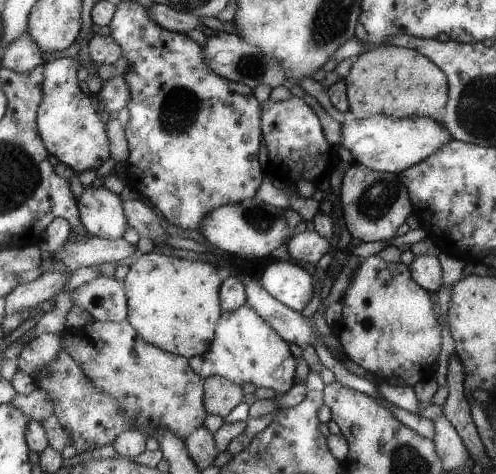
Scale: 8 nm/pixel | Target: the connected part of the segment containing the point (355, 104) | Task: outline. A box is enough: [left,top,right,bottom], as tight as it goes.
[344,45,449,120]

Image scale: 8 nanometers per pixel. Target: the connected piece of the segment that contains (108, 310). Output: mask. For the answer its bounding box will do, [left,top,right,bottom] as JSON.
[73,276,129,322]

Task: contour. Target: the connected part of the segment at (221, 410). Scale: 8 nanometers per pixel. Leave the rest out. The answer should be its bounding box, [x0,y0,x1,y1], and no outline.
[205,376,243,418]

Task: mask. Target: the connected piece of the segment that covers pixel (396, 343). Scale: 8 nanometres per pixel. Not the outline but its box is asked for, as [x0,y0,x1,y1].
[336,254,441,387]

